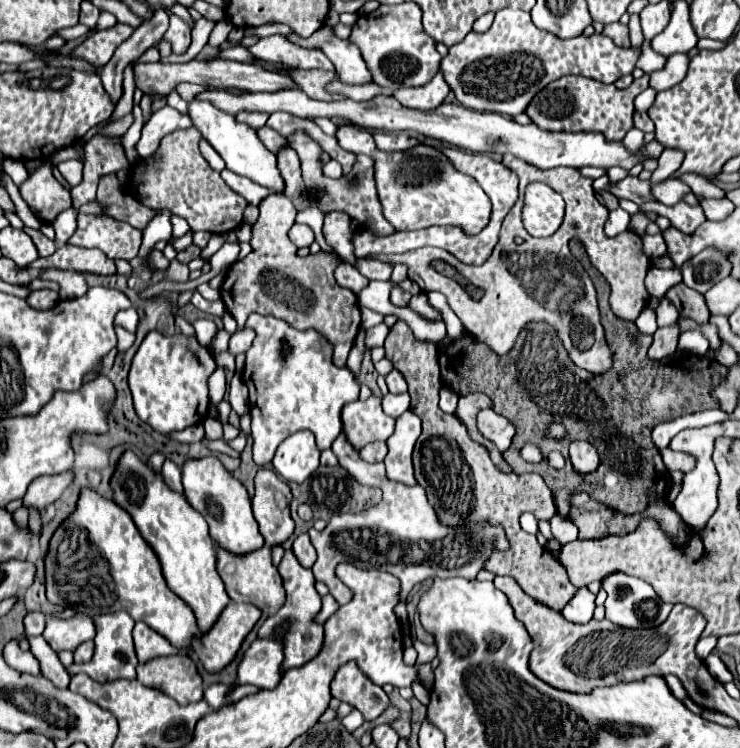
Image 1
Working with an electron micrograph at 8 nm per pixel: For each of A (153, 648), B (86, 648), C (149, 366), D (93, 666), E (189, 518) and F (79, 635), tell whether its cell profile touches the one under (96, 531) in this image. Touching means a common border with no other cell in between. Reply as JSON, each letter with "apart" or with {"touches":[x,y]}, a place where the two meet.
{"A":{"touches":[162,635]},"B":"apart","C":"apart","D":{"touches":[117,611]},"E":{"touches":[159,563]},"F":{"touches":[85,614]}}

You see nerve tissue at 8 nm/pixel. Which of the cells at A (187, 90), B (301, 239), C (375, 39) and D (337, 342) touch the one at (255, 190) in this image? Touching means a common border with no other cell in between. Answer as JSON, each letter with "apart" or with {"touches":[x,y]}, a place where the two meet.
{"A":"apart","B":"apart","C":"apart","D":{"touches":[265,198]}}

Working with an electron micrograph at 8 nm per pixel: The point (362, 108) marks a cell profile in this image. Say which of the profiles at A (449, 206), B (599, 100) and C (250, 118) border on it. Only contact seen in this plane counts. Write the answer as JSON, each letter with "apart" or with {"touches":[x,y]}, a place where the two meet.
{"A":{"touches":[358,125]},"B":{"touches":[576,132]},"C":{"touches":[253,111]}}

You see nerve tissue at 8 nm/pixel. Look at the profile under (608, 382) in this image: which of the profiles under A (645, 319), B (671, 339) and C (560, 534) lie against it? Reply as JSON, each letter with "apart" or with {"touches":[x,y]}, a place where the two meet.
{"A":{"touches":[640,331]},"B":{"touches":[656,359]},"C":{"touches":[562,515]}}

